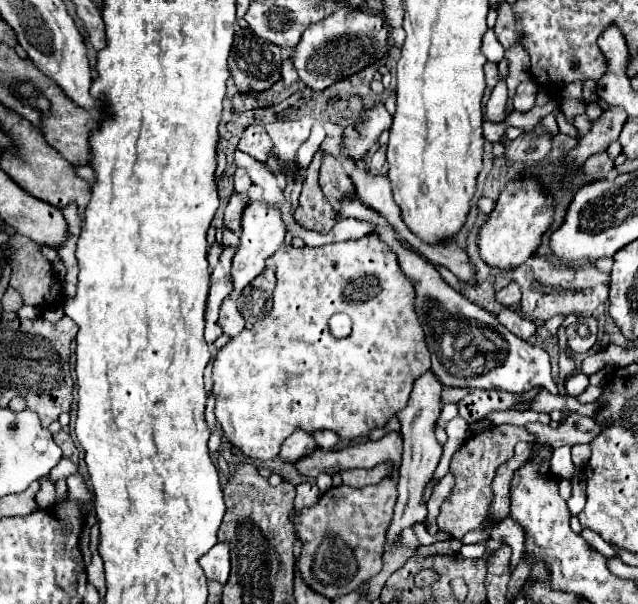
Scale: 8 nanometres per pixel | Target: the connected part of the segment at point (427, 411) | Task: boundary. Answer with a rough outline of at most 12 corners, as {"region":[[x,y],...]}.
{"region":[[438,377],[414,381],[398,413],[404,455],[384,549],[428,513],[422,491],[442,455]]}

